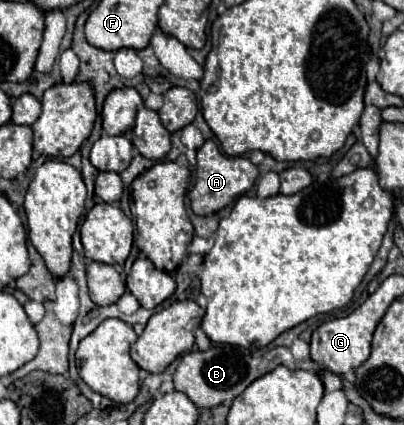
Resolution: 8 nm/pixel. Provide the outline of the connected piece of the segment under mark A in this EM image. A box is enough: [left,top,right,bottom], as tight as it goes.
[190,141,258,215]

